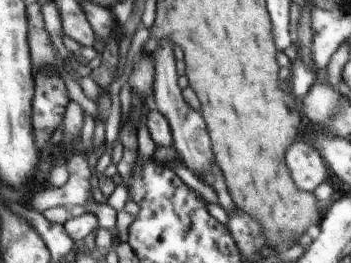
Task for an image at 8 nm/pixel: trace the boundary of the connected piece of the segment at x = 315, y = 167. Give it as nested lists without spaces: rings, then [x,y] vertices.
[[[295,143],[289,147],[289,153],[285,153],[285,157],[297,187],[305,191],[315,191],[317,185],[321,185],[325,179],[329,180],[328,167],[313,145]]]

